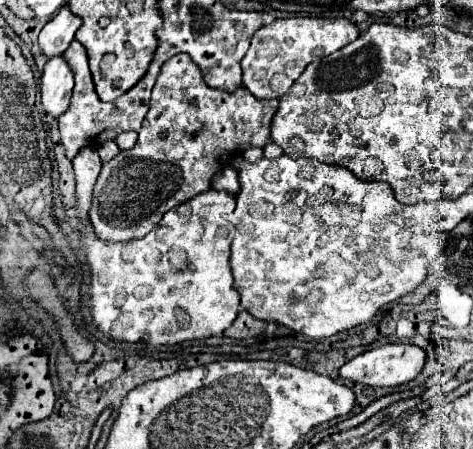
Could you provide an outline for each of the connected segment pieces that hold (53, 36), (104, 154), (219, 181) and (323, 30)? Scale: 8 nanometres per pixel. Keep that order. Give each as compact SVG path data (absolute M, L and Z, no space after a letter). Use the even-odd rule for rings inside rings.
M61 8L41 30L39 46L47 58L61 56L71 44L77 28L81 26L81 18L69 12L69 8Z
M105 140L105 142L101 142L101 144L99 144L97 152L99 152L99 156L101 156L101 160L103 160L103 162L109 162L113 156L117 156L119 148L117 148L115 140Z
M227 166L225 170L221 170L221 172L213 178L211 188L215 188L215 190L227 190L227 192L237 194L237 192L241 190L241 184L239 184L239 180L237 180L237 170L231 168L231 166Z
M281 18L259 28L241 62L243 86L255 98L281 98L305 66L313 60L337 52L359 36L359 28L347 18Z

